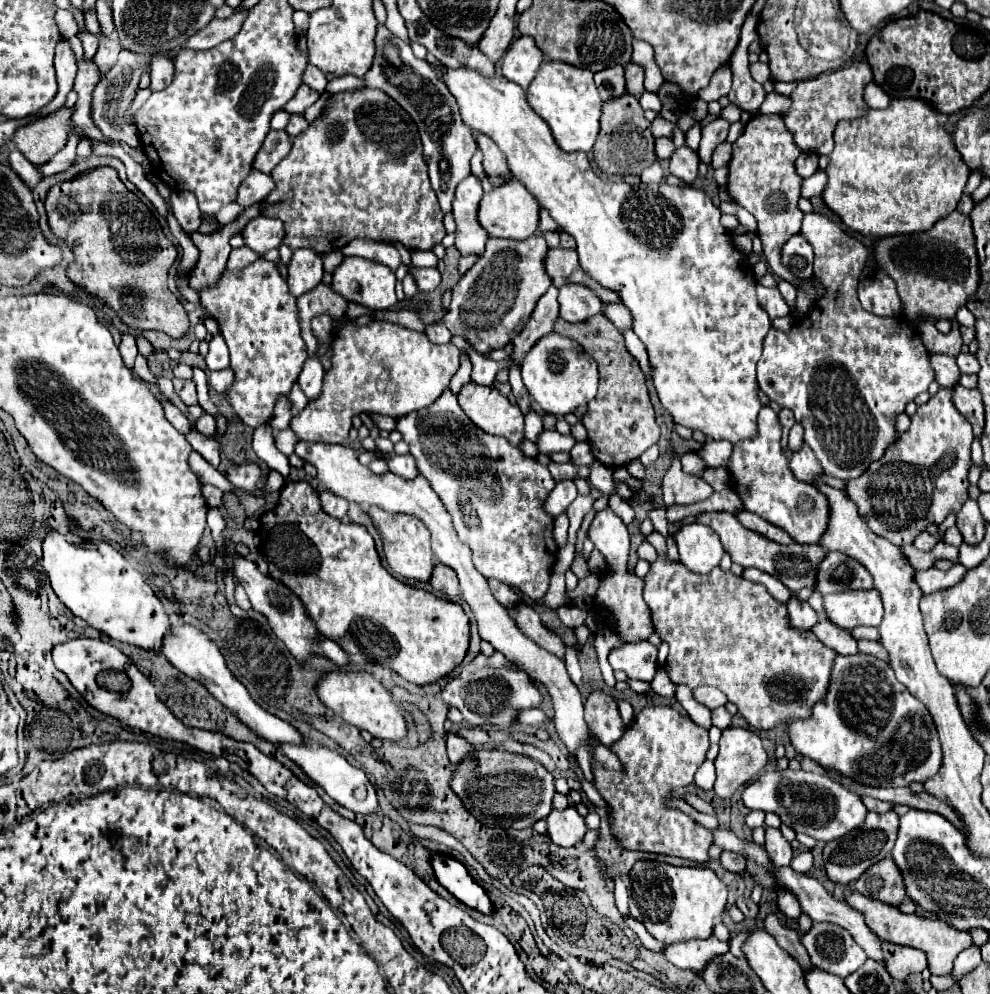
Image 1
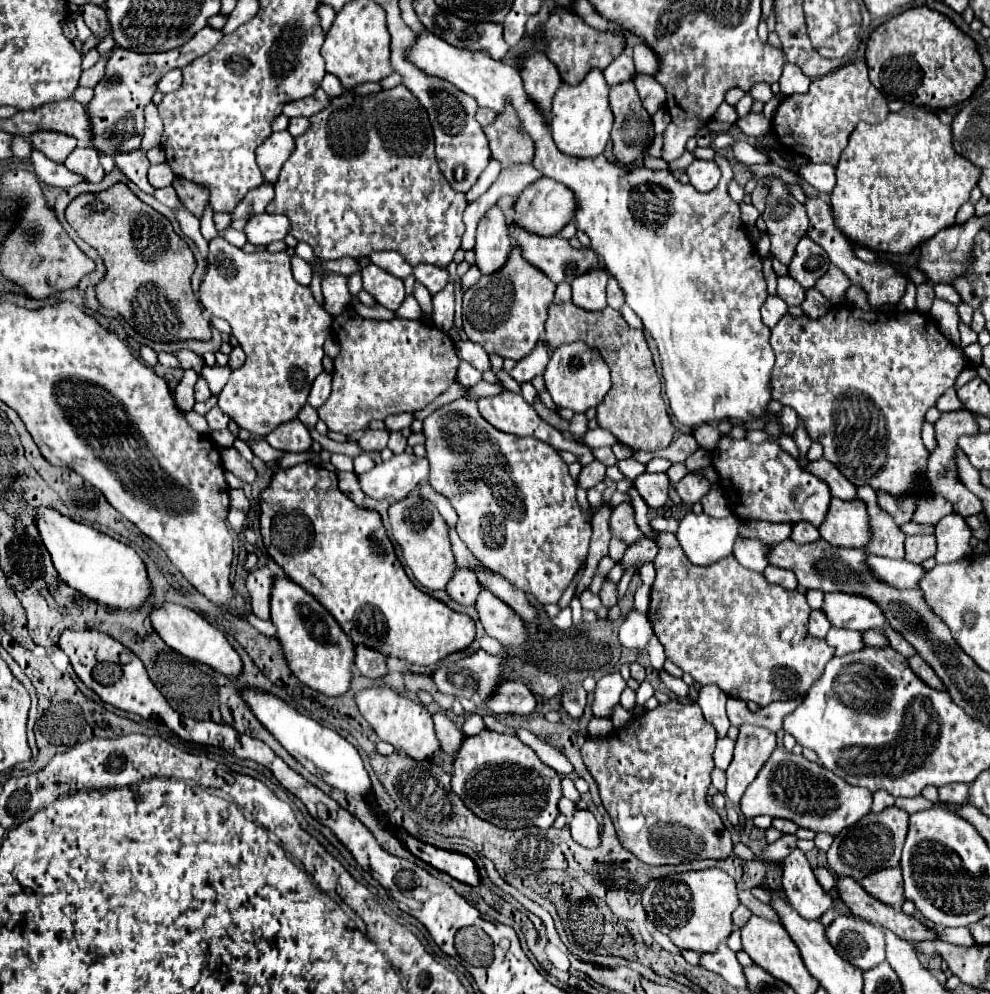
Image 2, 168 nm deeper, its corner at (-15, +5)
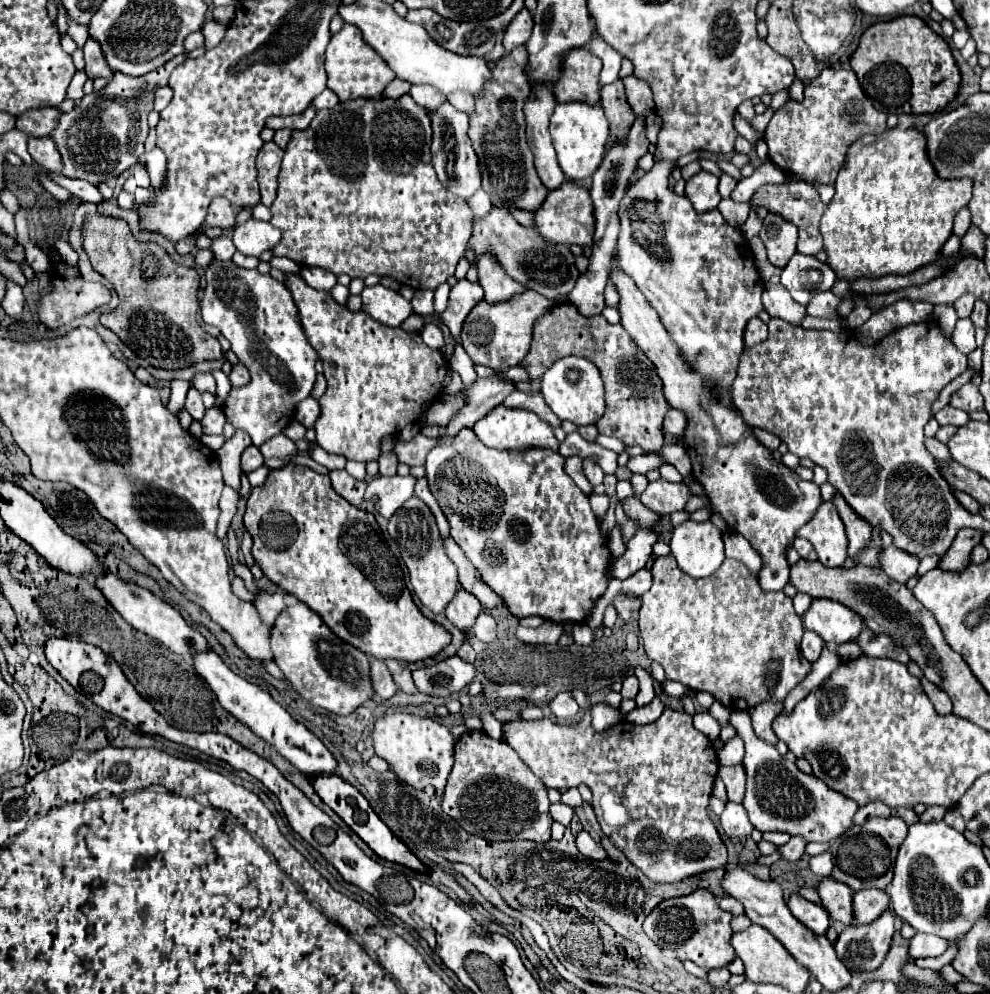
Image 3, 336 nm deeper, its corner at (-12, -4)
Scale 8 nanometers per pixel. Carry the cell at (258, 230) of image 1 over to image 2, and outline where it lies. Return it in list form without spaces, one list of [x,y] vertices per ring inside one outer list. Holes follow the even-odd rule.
[[[255,215],[247,221],[245,225],[245,235],[247,241],[253,245],[269,245],[273,241],[281,241],[285,239],[287,231],[289,231],[289,219],[285,215]]]

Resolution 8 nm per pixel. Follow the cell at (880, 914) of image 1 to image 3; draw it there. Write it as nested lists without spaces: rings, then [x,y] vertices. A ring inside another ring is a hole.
[[[824,878],[818,884],[818,894],[822,906],[828,910],[830,918],[842,922],[846,926],[854,924],[854,910],[852,910],[852,890],[846,884],[840,884],[832,878]]]

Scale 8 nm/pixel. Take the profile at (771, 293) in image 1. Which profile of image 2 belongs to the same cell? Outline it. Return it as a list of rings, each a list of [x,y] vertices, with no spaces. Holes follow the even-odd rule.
[[[767,297],[767,301],[761,307],[761,315],[763,315],[763,323],[771,329],[779,323],[779,319],[787,313],[787,305],[783,299],[779,297]]]

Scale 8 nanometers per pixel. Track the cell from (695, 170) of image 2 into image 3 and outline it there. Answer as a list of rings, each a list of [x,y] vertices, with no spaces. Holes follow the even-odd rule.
[[[698,172],[686,182],[686,198],[692,202],[696,212],[708,212],[722,200],[718,194],[718,178],[710,172]]]

